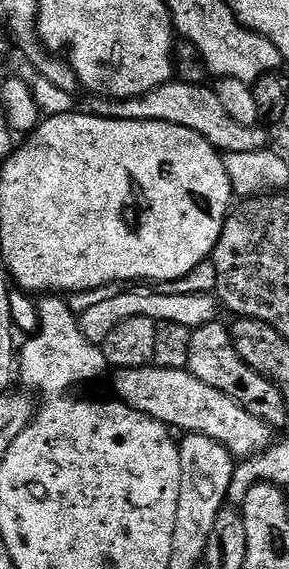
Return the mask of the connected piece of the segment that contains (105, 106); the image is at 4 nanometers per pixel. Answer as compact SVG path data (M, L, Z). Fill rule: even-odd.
M177 80L165 82L156 87L152 92L142 94L139 98L126 98L123 100L94 100L88 106L89 113L96 114L100 118L119 118L120 120L144 120L145 122L163 122L164 124L176 124L180 128L188 128L208 140L214 149L223 155L232 152L256 152L265 150L271 145L270 138L262 131L261 125L244 126L236 124L228 112L224 112L224 106L216 97L209 85L193 86Z

